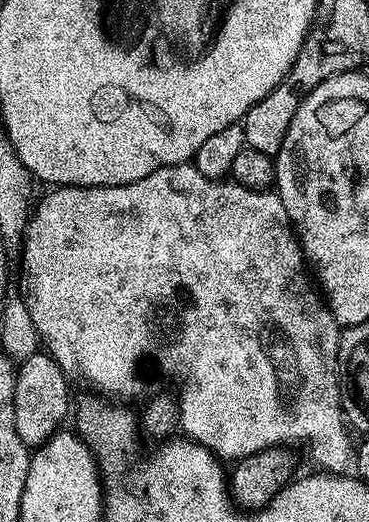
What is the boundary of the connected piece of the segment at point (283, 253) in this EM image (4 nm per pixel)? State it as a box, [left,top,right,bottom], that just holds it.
[17,163,352,474]

